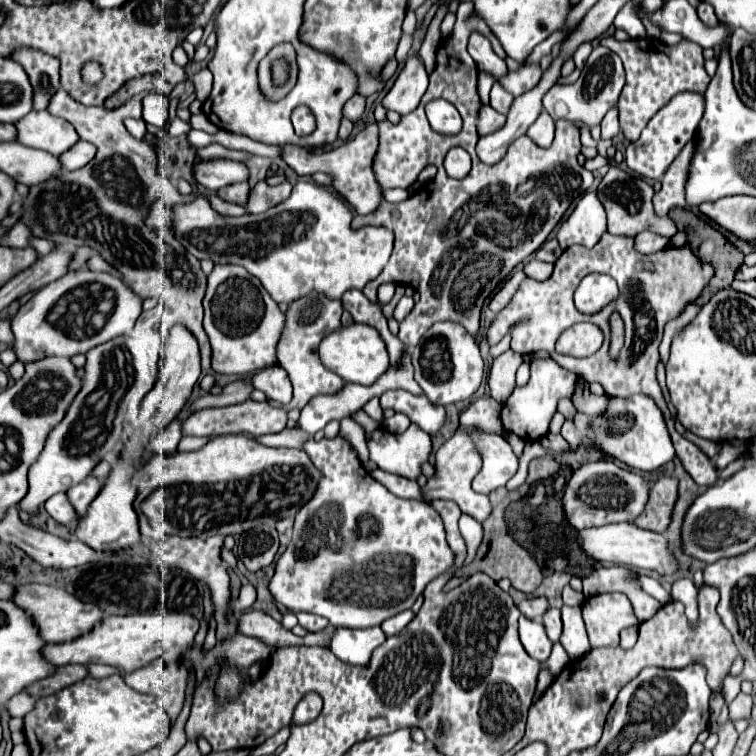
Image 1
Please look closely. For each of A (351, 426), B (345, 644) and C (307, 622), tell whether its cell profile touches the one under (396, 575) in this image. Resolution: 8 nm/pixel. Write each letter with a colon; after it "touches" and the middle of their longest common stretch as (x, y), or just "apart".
A: touches (352, 445)
B: touches (357, 628)
C: touches (316, 614)

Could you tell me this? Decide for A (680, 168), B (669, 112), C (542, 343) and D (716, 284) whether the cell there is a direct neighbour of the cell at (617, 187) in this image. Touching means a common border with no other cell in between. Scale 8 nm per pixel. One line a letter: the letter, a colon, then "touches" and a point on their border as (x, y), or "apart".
A: touches (654, 209)
B: touches (638, 174)
C: touches (620, 234)
D: touches (673, 221)

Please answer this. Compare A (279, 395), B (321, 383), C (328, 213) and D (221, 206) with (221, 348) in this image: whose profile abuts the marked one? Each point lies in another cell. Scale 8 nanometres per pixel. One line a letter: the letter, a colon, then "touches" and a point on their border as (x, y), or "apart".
A: touches (263, 368)
B: touches (280, 338)
C: touches (251, 275)
D: apart

